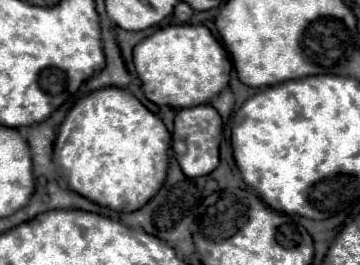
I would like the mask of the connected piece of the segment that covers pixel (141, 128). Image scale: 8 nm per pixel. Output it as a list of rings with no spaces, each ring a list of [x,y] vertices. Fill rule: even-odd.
[[[105,87],[79,99],[59,128],[53,149],[53,162],[58,176],[67,177],[68,189],[113,211],[141,209],[163,185],[167,175],[167,151],[172,138],[163,121],[145,109],[139,99],[119,87]]]

